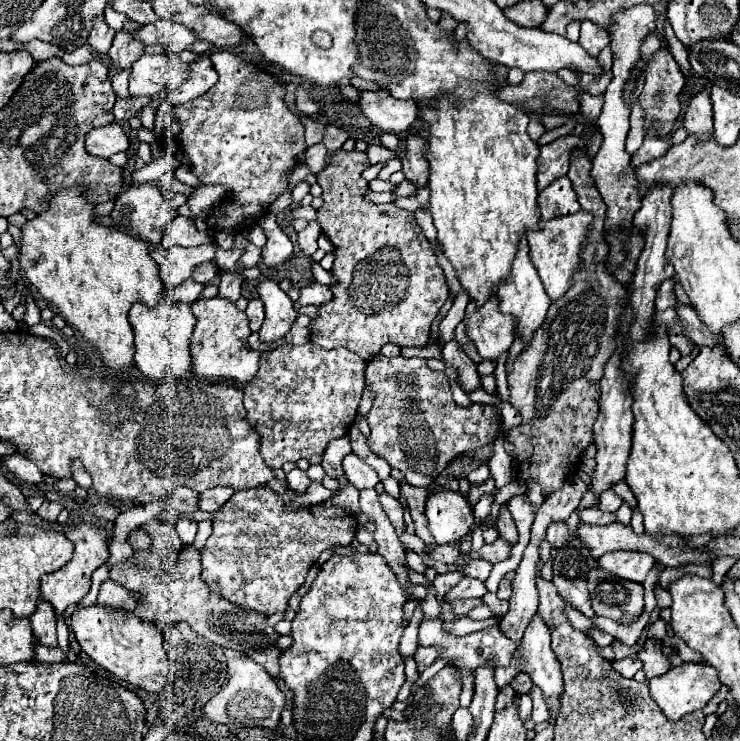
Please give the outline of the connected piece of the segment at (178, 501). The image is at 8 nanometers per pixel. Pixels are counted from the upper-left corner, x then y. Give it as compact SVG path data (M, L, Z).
M178 488L170 496L170 508L178 510L178 512L186 512L186 514L196 512L198 510L198 492L194 492L192 488Z

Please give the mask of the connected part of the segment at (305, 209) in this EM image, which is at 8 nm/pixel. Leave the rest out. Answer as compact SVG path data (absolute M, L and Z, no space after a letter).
M298 206L292 213L294 219L306 219L307 221L317 220L317 211L312 206Z

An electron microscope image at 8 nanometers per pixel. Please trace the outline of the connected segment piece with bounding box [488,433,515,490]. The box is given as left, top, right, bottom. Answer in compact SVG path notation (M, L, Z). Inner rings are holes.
M502 433L492 443L492 446L494 446L494 454L488 460L488 468L490 468L490 474L492 474L498 490L502 486L506 486L508 482L512 482L513 477L515 477L512 458L504 452L504 442L506 442L506 435Z

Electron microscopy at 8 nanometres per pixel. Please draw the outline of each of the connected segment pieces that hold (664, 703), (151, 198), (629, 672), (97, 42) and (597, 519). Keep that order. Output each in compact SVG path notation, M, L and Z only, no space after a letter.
M682 664L678 668L672 668L660 678L652 678L648 684L650 684L650 694L654 702L660 706L662 714L668 720L680 720L684 714L702 710L720 688L716 668L712 668L710 664Z
M132 184L128 190L124 190L116 198L112 220L118 224L120 230L130 230L134 236L138 236L146 242L159 244L162 234L164 234L164 228L172 220L172 206L158 184L138 184L138 186Z
M624 658L613 663L613 667L622 676L626 678L633 678L639 669L642 669L643 663L640 659Z
M104 16L94 18L94 28L92 28L92 32L90 32L90 46L92 46L96 52L106 54L108 48L112 46L112 40L114 40L114 30L106 26Z
M582 508L582 510L578 510L578 516L580 516L580 520L584 520L588 524L610 524L610 522L616 522L614 514L602 512L600 508Z

